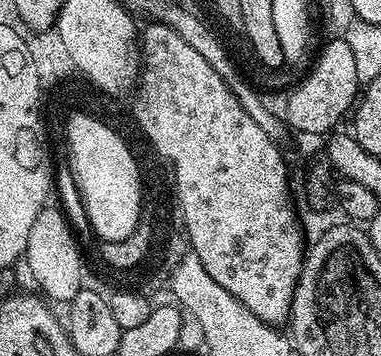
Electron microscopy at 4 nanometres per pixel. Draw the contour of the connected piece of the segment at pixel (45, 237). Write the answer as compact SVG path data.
M54 205L43 207L41 213L37 213L37 221L33 221L33 229L29 229L26 263L36 285L40 287L38 290L48 300L56 299L57 302L63 303L62 305L67 305L74 295L84 290L83 255L79 252L79 243L75 240L66 217Z

